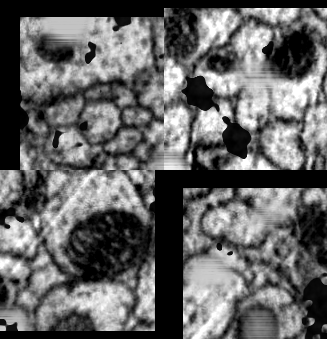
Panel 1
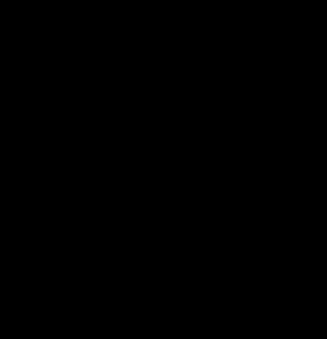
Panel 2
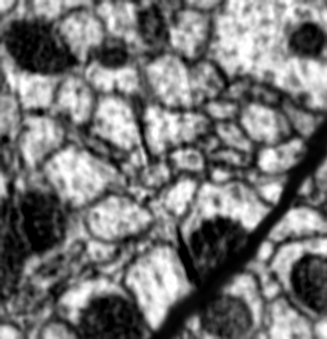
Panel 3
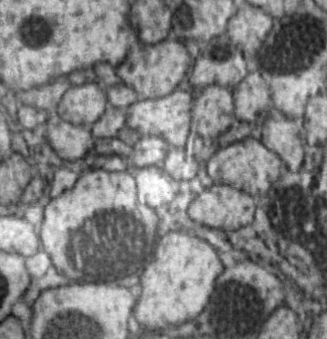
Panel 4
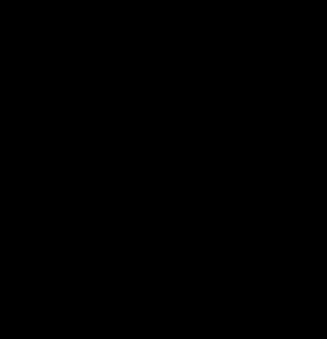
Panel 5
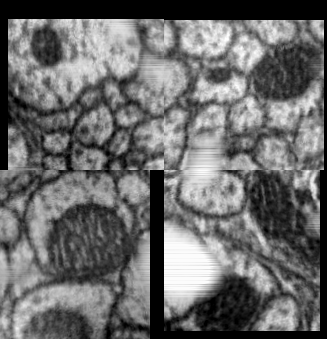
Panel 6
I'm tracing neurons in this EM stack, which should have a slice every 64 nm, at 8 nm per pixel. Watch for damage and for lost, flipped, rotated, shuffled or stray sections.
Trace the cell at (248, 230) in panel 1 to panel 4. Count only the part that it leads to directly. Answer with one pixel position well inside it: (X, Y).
(225, 207)

